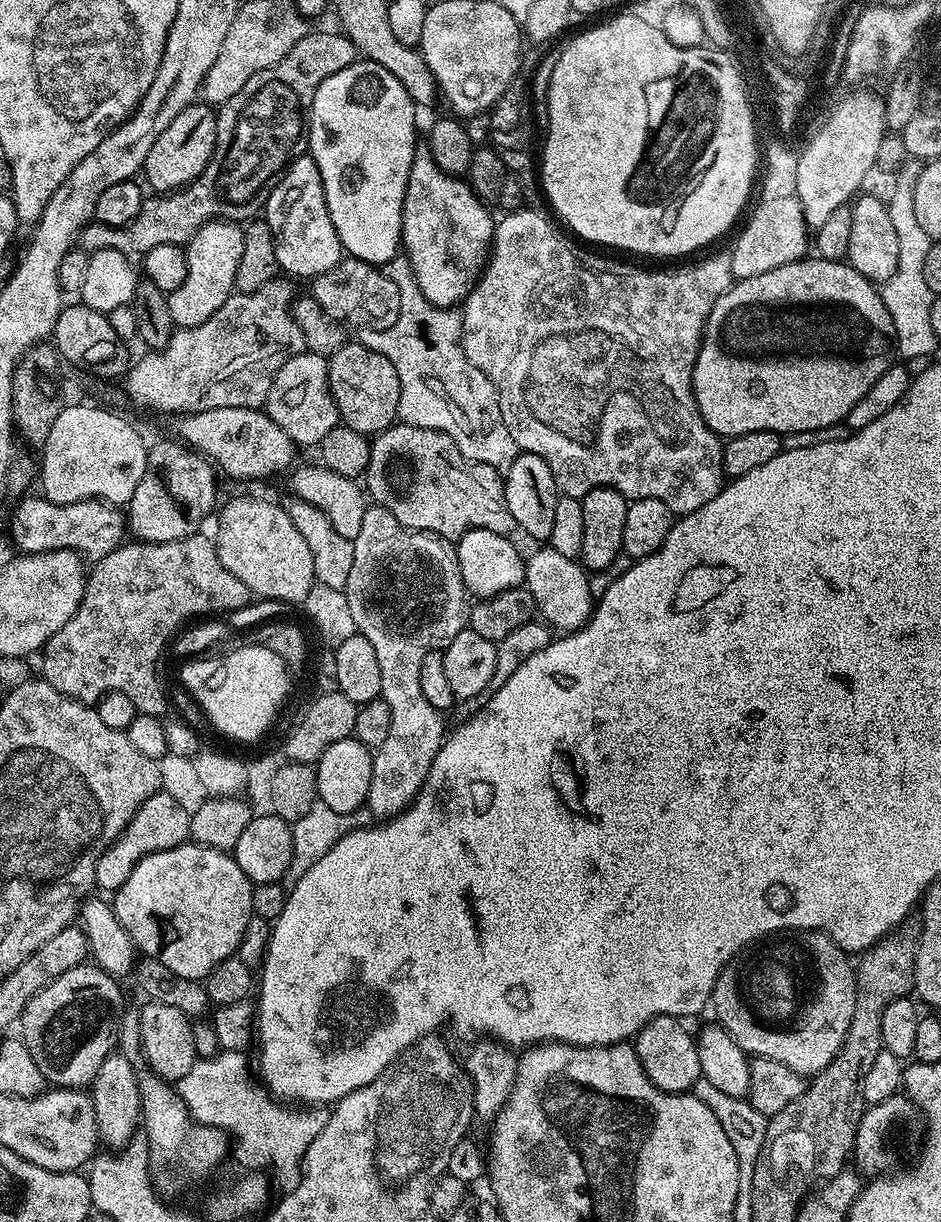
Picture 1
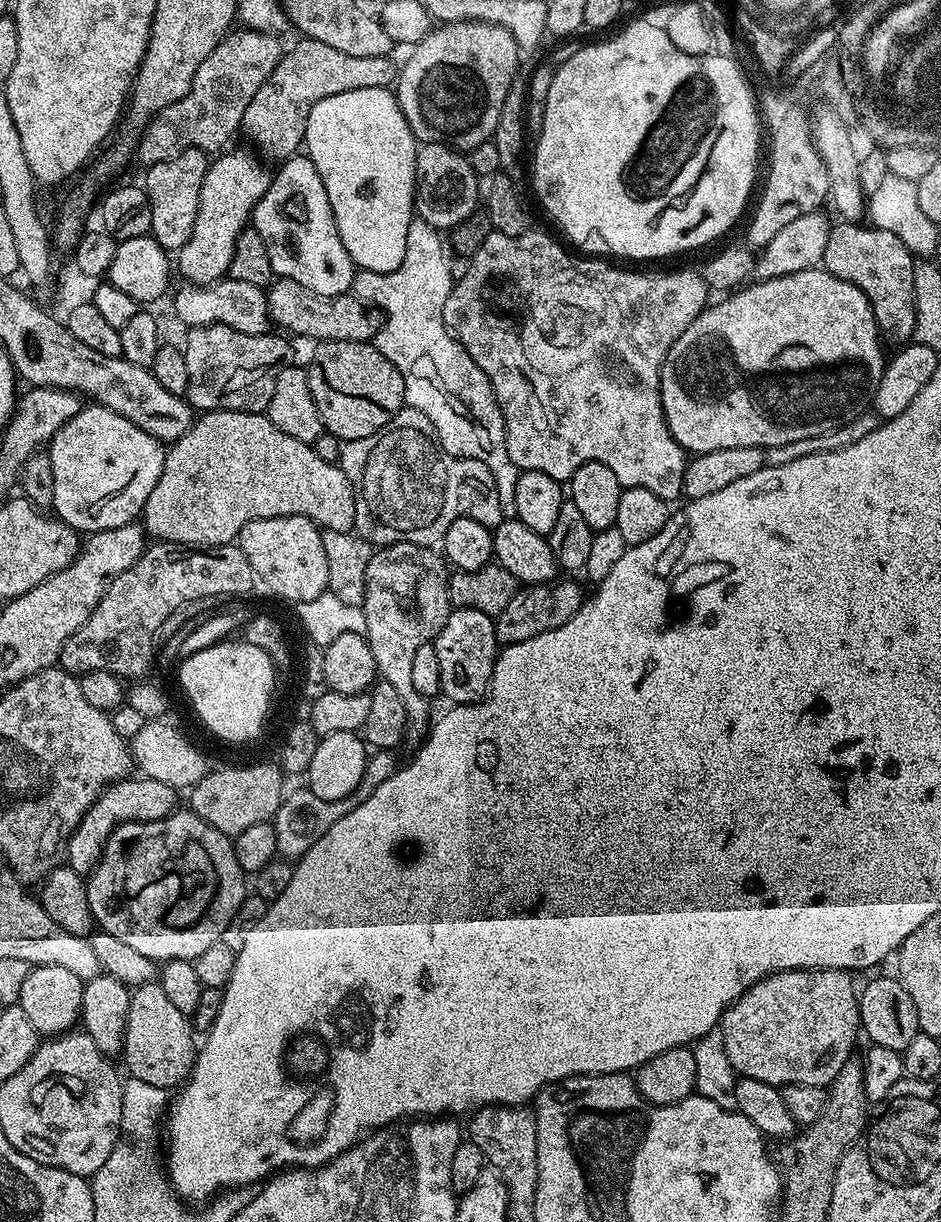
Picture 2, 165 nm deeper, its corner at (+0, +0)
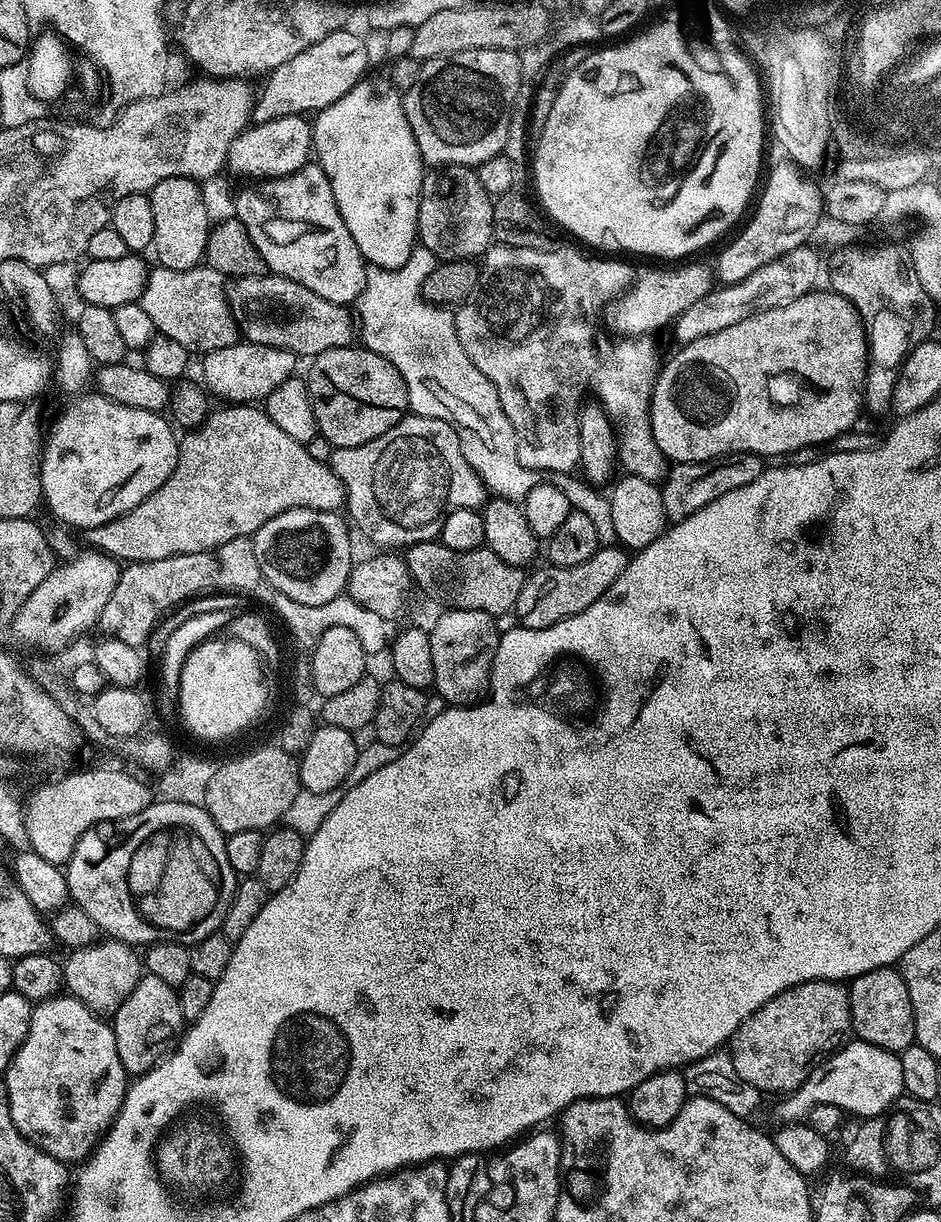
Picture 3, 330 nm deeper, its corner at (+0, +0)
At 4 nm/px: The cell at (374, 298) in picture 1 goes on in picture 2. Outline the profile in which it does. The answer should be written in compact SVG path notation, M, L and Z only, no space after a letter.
M277 279L267 289L268 315L271 323L293 337L305 336L311 342L322 340L349 340L350 342L375 341L378 330L384 325L384 314L373 304L367 304L359 295L319 296L298 282Z

